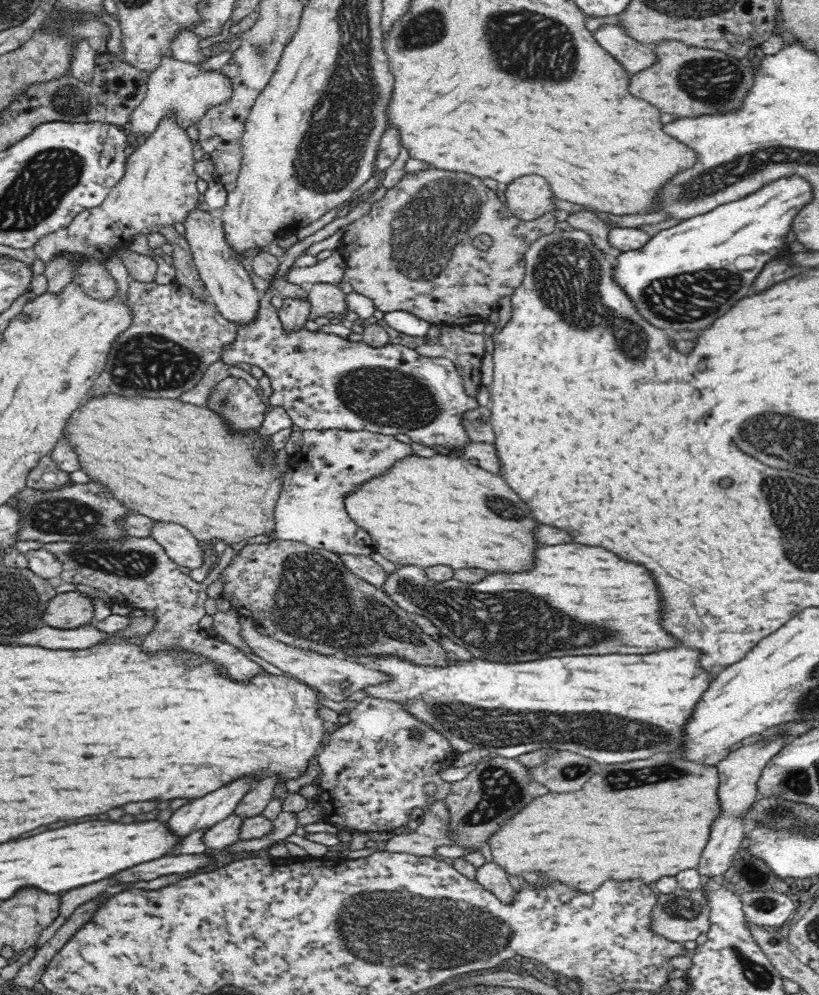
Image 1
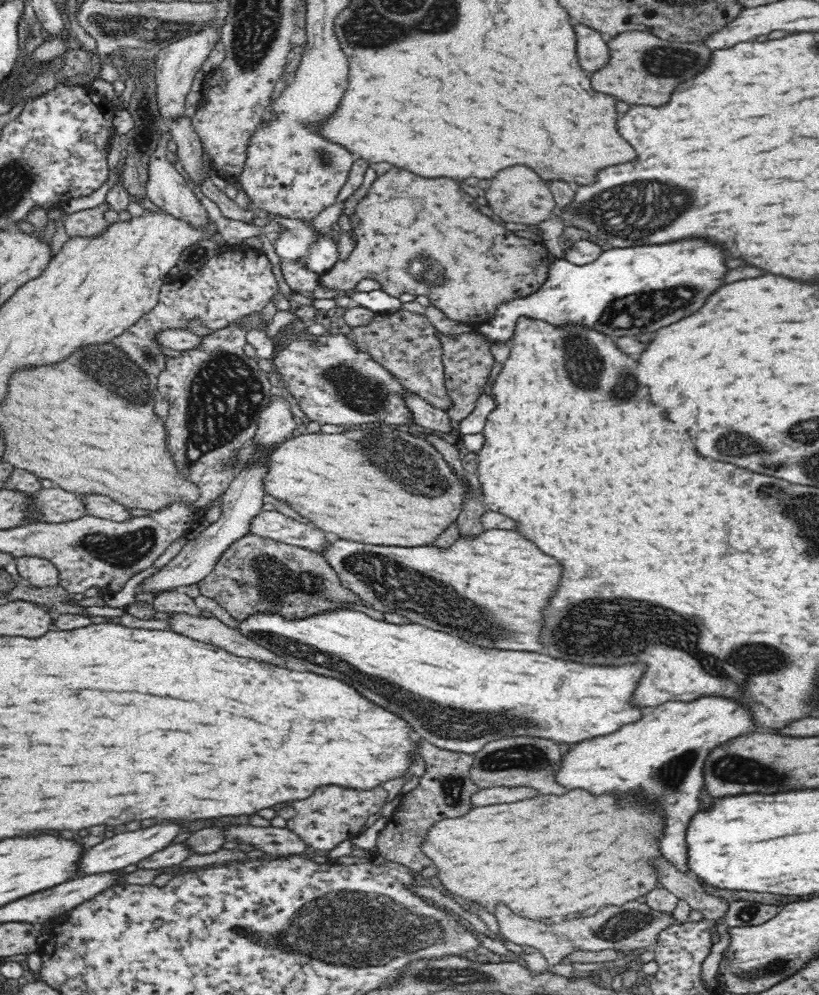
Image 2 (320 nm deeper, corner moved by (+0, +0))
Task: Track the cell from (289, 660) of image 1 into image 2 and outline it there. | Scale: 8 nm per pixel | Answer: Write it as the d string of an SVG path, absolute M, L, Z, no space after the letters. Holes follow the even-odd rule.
M168 612L168 614L168 628L175 633L190 637L192 640L220 646L224 650L230 650L232 654L238 654L238 656L286 666L286 662L282 658L274 656L266 648L256 646L250 638L240 636L234 627L230 628L214 617L190 616L190 614L183 612Z

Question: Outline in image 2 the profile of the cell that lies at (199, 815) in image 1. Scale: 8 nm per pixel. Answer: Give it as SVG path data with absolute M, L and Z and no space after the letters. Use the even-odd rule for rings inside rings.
M164 822L160 826L142 828L136 832L124 832L124 834L116 834L112 838L104 838L100 844L96 844L94 848L84 852L84 856L80 858L80 864L78 864L78 868L80 868L78 872L80 874L102 874L102 872L114 872L114 870L126 868L129 864L136 864L142 858L150 856L152 852L166 848L176 838L178 832L180 832L178 822Z

